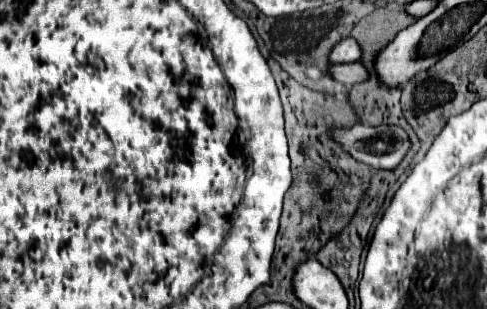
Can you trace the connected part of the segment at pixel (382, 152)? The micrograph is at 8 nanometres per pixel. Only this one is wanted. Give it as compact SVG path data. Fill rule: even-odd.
M363 126L333 130L333 138L357 160L371 168L393 170L411 148L411 140L401 126Z

